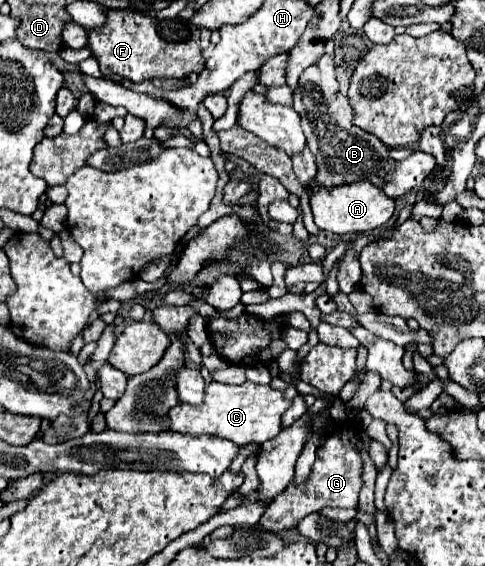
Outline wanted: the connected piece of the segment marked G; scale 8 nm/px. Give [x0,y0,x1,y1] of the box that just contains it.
[259,418,363,532]

